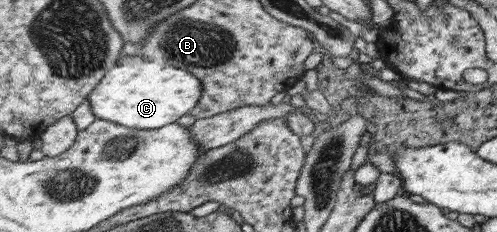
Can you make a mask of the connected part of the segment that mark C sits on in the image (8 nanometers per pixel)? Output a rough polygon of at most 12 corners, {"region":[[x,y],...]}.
{"region":[[123,55],[88,98],[96,118],[155,130],[204,85],[166,60]]}

